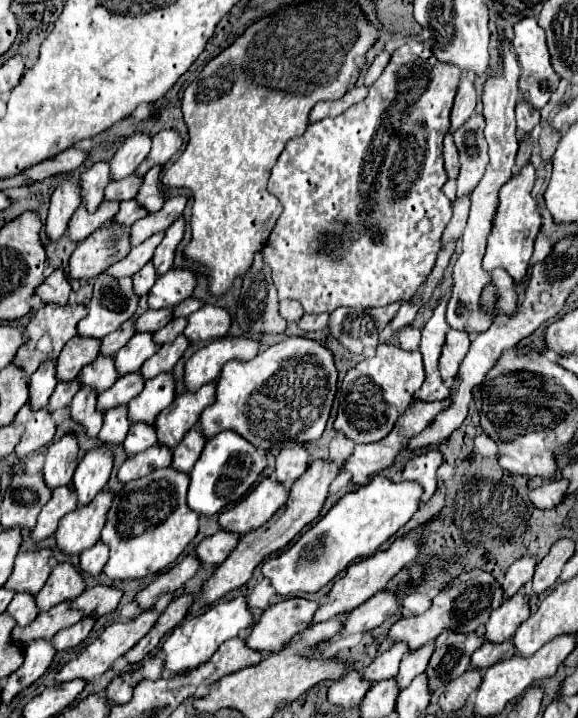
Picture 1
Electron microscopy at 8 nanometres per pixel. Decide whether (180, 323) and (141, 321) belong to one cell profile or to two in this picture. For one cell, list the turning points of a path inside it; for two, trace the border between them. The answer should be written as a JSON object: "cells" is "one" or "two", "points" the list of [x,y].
{"cells":"two","points":[[153,333],[161,330],[175,317]]}

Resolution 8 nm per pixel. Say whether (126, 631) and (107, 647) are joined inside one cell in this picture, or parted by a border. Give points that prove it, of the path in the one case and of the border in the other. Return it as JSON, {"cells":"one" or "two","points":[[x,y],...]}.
{"cells":"one","points":[[116,639]]}

